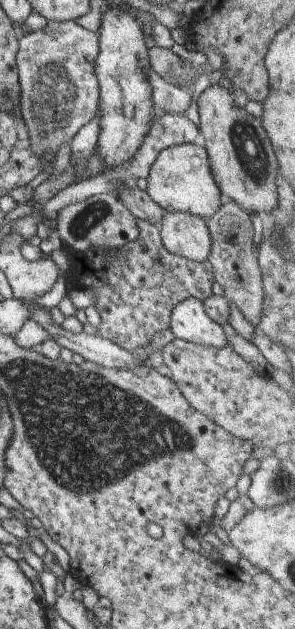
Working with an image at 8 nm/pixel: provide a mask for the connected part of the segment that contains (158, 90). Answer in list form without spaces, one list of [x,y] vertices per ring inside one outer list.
[[[151,67],[147,72],[147,78],[152,88],[151,98],[156,109],[166,114],[183,115],[182,113],[190,107],[190,92],[165,82]]]

